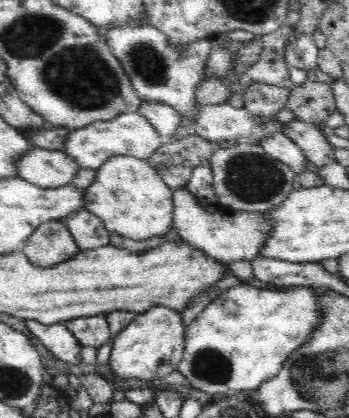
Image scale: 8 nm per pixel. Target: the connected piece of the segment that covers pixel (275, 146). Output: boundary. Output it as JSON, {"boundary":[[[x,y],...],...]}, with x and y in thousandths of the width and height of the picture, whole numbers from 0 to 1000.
{"boundary":[[[805,316],[771,321],[754,333],[742,333],[736,344],[777,371],[782,380],[797,380],[834,397],[848,416],[877,407],[871,397],[871,390],[880,385],[877,376],[845,342],[834,340],[825,328],[817,328],[817,321]]]}

